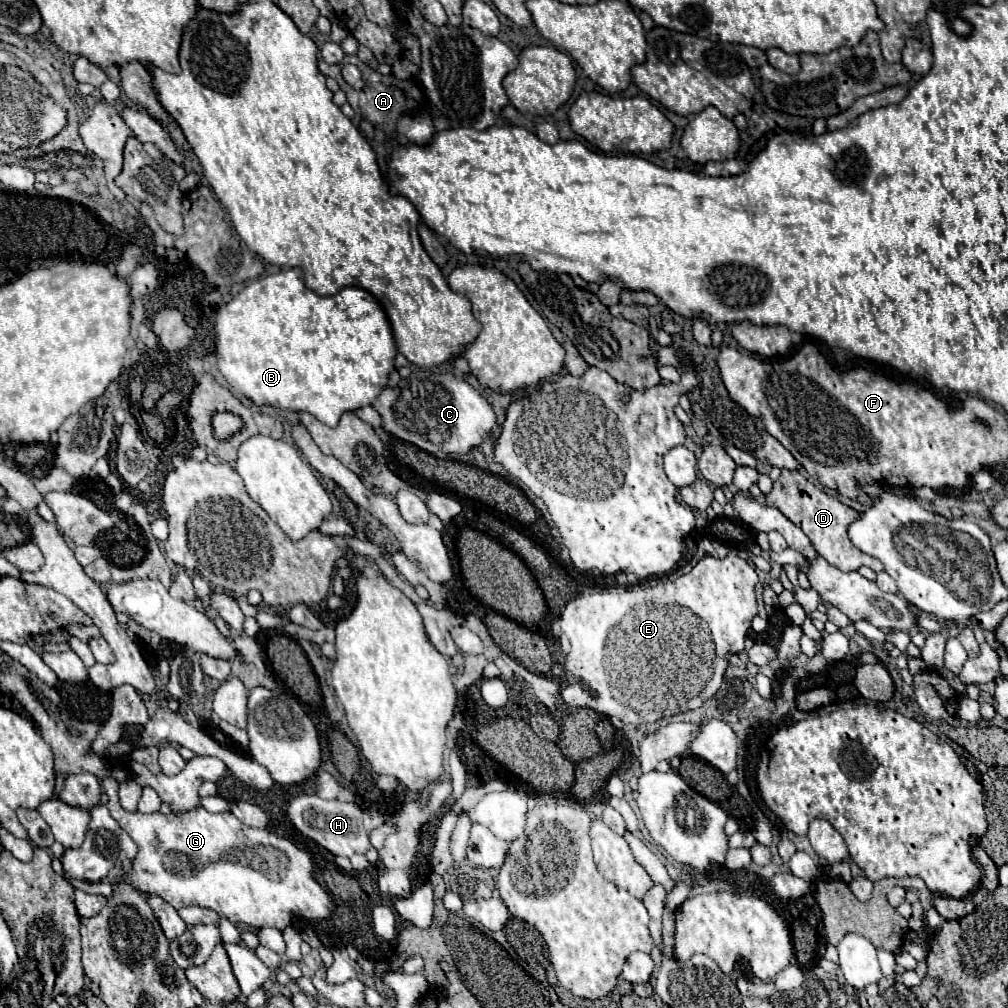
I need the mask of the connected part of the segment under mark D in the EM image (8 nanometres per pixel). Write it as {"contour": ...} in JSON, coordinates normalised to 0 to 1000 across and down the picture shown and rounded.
{"contour":[[[775,466],[775,474],[767,480],[767,486],[761,490],[761,502],[769,502],[773,504],[787,520],[791,520],[801,532],[803,536],[809,540],[811,548],[828,563],[836,565],[836,567],[846,567],[852,562],[862,562],[868,567],[876,565],[876,560],[862,552],[856,550],[852,544],[848,544],[840,532],[840,522],[844,522],[844,518],[848,518],[848,514],[852,514],[852,508],[840,500],[836,500],[834,496],[822,492],[820,488],[816,488],[814,484],[811,484],[809,480],[805,480],[797,470],[793,470],[791,466]]]}

